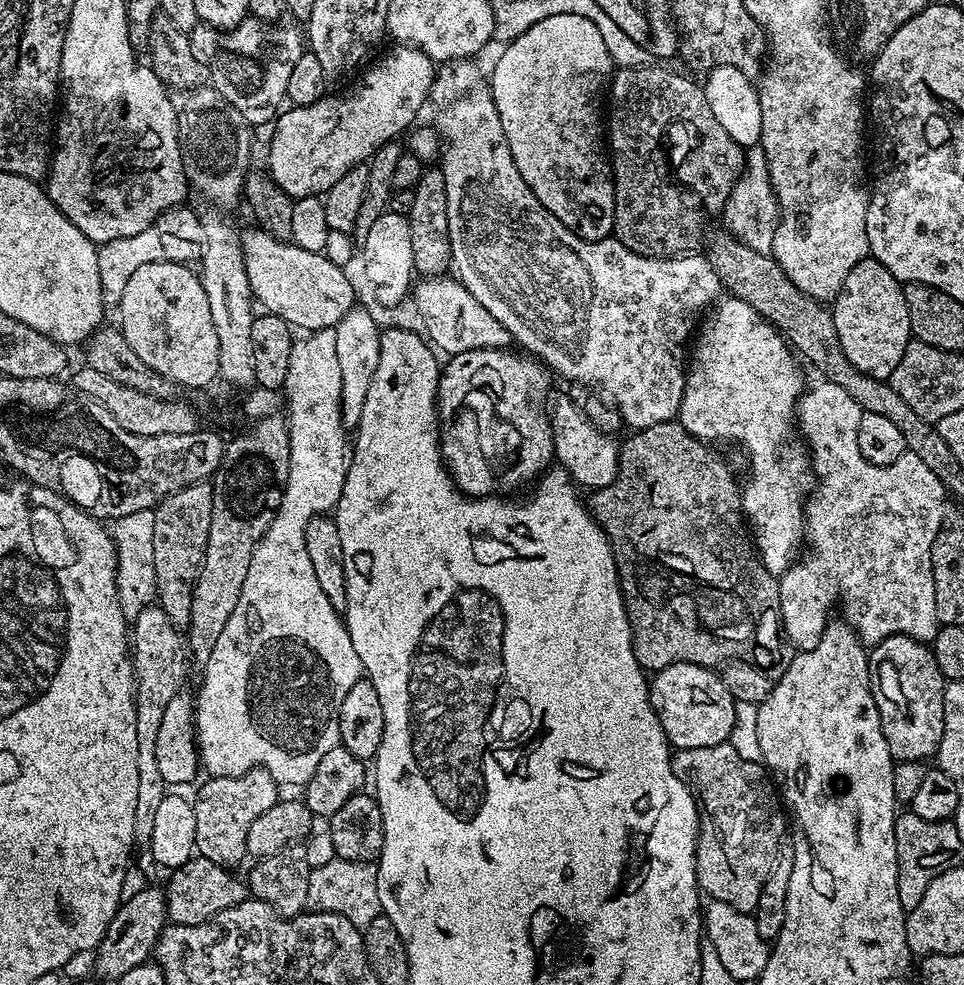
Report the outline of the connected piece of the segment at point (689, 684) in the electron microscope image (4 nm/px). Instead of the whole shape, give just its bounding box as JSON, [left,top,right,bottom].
[648,662,735,749]

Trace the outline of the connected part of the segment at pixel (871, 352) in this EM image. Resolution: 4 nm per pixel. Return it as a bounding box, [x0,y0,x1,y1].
[830,260,913,381]

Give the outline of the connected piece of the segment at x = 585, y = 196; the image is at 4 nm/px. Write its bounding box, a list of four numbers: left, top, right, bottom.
[490,14,615,240]

